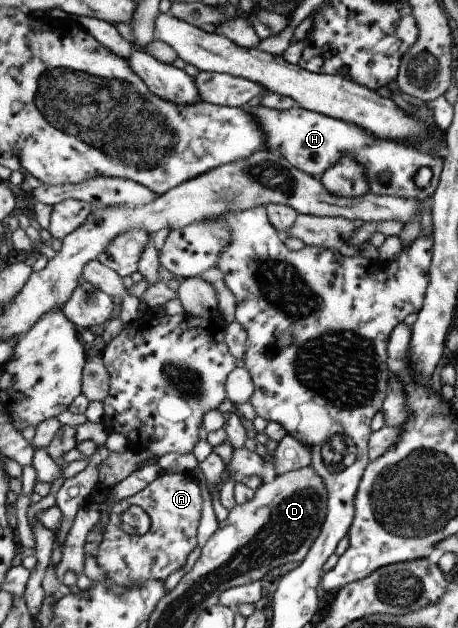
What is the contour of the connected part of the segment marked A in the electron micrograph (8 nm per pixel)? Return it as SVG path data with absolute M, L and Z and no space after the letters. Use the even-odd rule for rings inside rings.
M163 472L137 495L116 502L94 555L104 577L111 579L120 590L128 590L151 579L165 581L175 571L183 569L191 551L197 547L197 527L201 523L205 503L204 490L198 478L184 472ZM131 505L143 507L151 516L151 529L145 535L129 535L121 529L121 515Z

